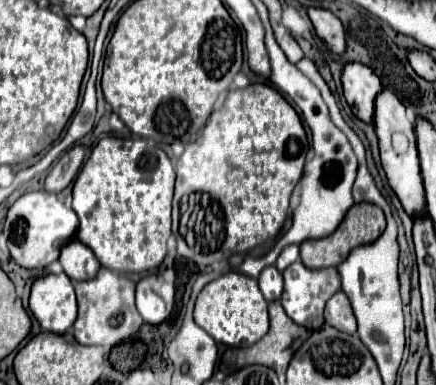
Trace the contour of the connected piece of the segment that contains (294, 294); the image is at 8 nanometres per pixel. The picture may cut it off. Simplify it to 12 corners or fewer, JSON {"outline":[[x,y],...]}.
{"outline":[[285,268],[287,316],[307,330],[323,326],[323,308],[341,290],[337,268]]}

